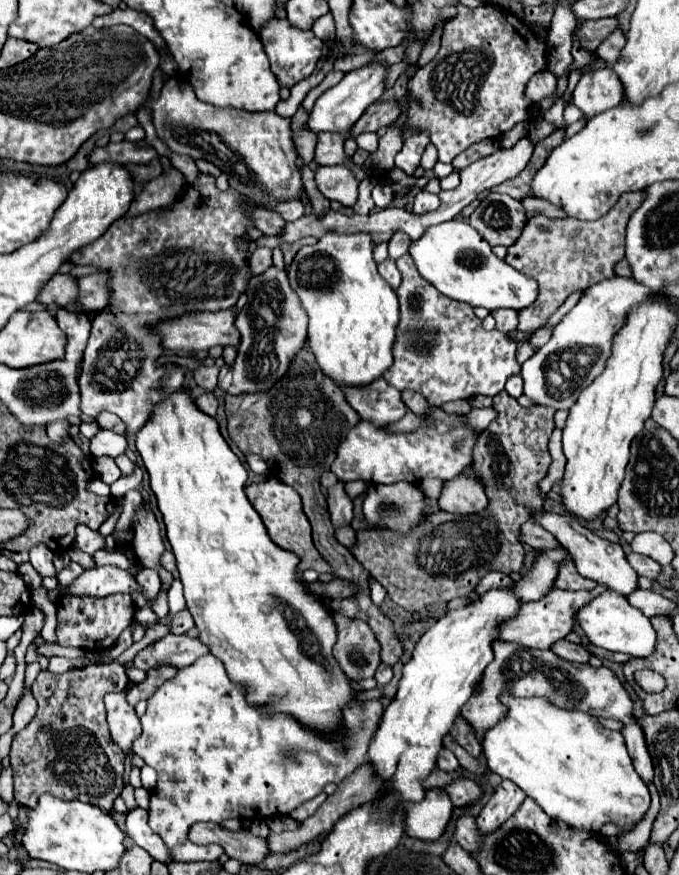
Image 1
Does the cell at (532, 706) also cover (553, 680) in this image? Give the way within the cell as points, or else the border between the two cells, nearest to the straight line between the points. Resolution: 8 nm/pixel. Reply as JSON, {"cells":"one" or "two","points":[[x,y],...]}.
{"cells":"two","points":[[509,692],[514,694],[515,697],[520,698],[548,697],[551,703],[558,705],[560,708],[566,709]]}

